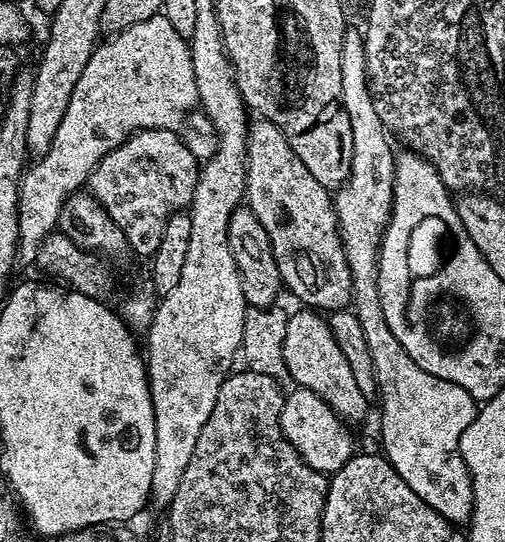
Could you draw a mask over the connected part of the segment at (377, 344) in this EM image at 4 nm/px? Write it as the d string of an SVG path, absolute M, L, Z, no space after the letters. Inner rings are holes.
M354 26L347 27L341 42L340 86L341 103L352 124L353 154L349 179L333 195L334 212L352 276L352 311L364 330L373 368L377 373L378 403L382 410L382 452L416 496L450 522L464 524L469 521L473 509L470 497L474 492L474 483L459 452L459 440L480 408L477 399L466 389L451 381L440 380L420 368L386 322L385 310L380 302L378 245L382 242L382 233L386 230L386 221L394 206L396 154L390 151L391 139L386 125L380 116L376 116L367 80L365 37Z

